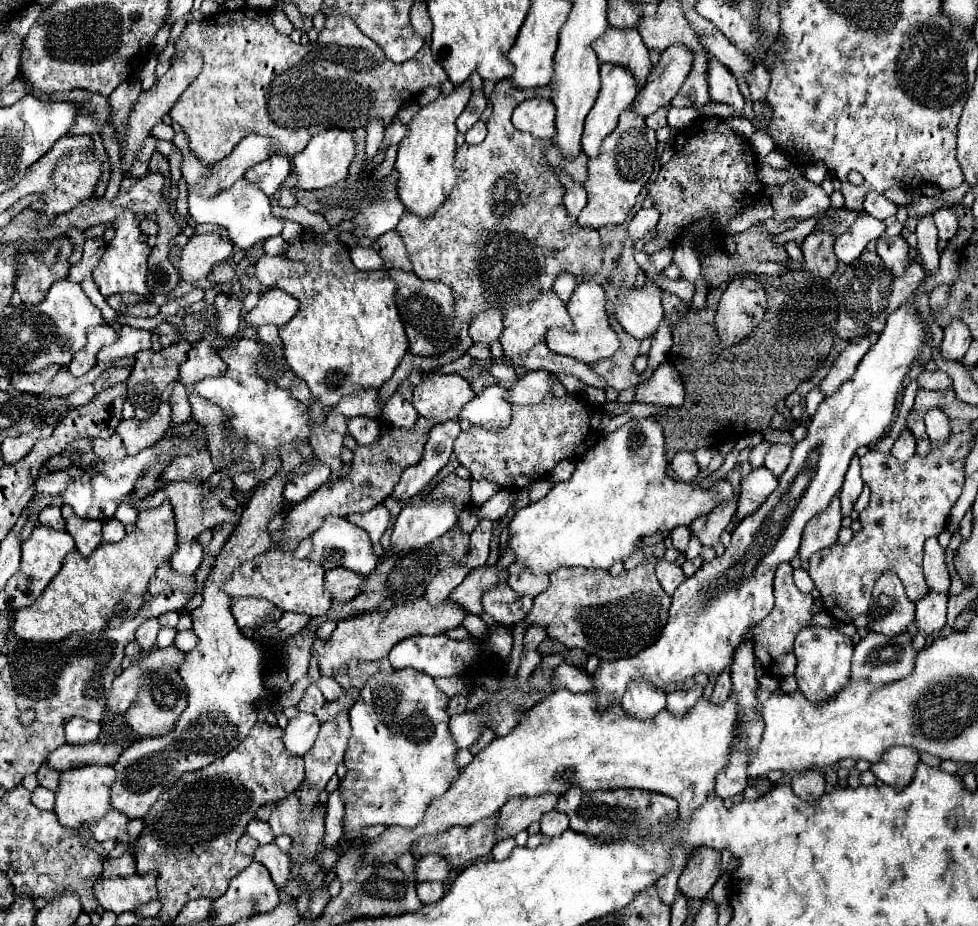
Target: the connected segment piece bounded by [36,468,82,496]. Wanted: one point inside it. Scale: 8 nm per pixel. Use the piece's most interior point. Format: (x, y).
(55, 483)

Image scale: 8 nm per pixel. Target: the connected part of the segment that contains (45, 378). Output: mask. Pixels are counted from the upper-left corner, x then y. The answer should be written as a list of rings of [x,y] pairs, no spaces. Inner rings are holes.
[[[48,366],[42,372],[36,374],[18,374],[12,378],[12,386],[18,392],[28,392],[28,394],[42,394],[46,384],[54,378],[54,374],[58,372],[58,366]]]

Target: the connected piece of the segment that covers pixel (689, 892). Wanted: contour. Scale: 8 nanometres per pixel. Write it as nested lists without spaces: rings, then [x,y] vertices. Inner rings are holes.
[[[714,850],[696,852],[678,880],[678,890],[688,900],[704,900],[710,894],[712,886],[716,884],[720,868],[722,868],[720,854],[716,854]]]

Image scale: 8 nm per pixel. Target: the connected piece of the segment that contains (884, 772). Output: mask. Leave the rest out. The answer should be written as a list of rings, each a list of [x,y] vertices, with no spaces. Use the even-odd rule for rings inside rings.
[[[894,746],[884,754],[882,762],[872,764],[870,770],[884,784],[890,784],[896,790],[902,790],[914,778],[918,762],[920,762],[920,752],[904,746]]]

